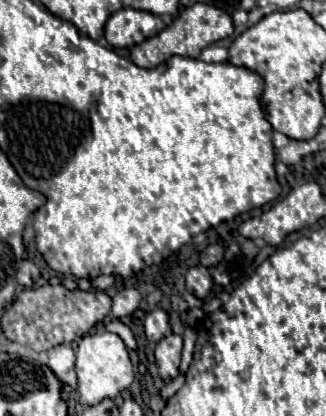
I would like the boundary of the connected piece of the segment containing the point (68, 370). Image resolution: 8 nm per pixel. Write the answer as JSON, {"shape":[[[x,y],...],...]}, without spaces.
{"shape":[[[58,344],[58,346],[48,350],[48,366],[64,382],[64,396],[68,396],[76,386],[74,362],[76,362],[76,354],[74,354],[72,346]]]}

